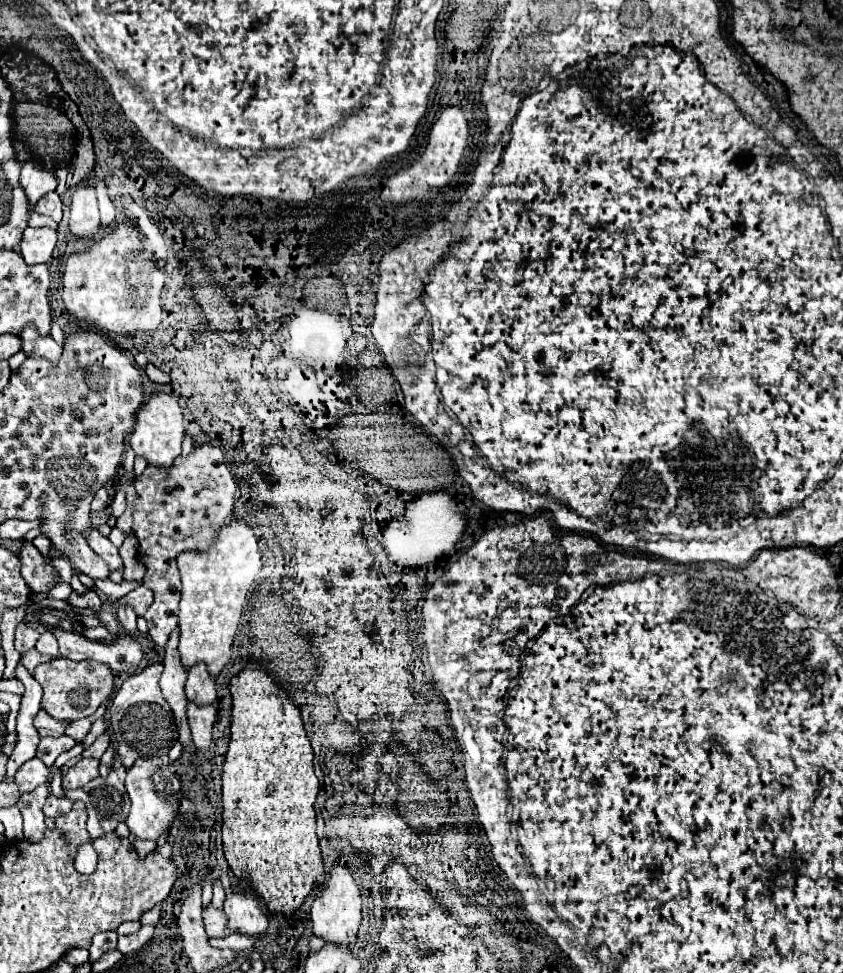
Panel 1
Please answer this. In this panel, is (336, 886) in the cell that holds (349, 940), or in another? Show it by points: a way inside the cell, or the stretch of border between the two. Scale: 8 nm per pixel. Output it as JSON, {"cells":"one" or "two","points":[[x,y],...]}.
{"cells":"one","points":[[345,940]]}

